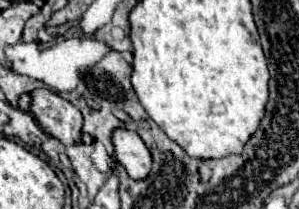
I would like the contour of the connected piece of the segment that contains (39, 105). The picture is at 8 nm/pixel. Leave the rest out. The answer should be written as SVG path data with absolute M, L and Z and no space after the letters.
M48 89L32 91L32 115L48 135L64 145L82 141L82 113L58 93Z

